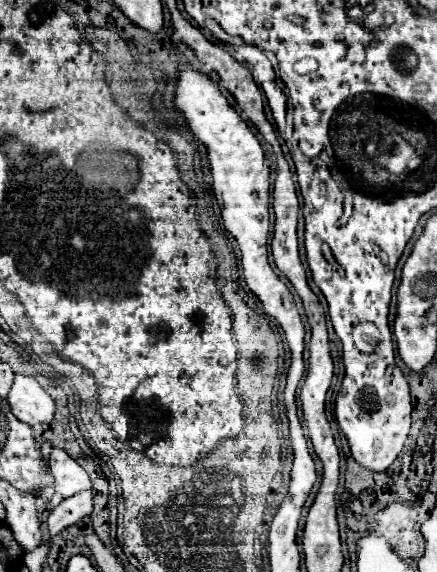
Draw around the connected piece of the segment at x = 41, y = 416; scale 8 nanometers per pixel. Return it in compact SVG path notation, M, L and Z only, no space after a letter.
M14 374L14 384L6 400L16 418L28 422L30 426L50 424L54 418L54 400L32 376Z

